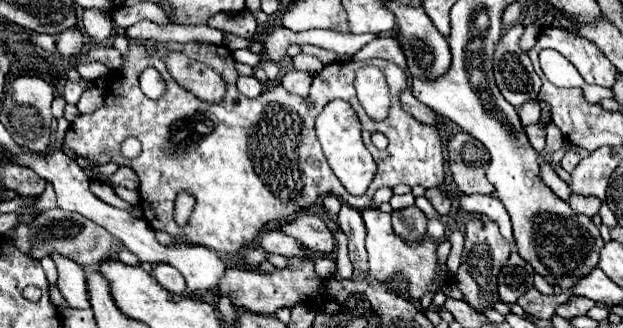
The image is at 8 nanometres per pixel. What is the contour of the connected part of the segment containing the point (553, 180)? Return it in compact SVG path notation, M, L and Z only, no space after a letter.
M541 162L541 180L543 180L561 200L569 200L569 196L571 196L569 186L555 174L555 170L551 168L549 162Z

